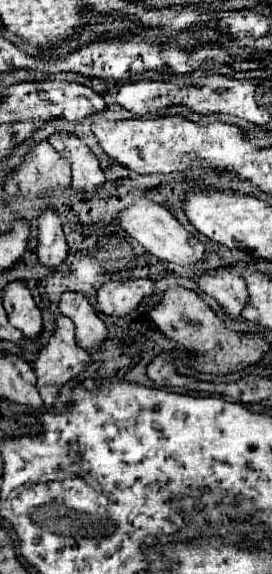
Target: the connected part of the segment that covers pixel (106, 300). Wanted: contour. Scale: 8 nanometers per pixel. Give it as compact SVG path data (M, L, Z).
M128 279L118 283L104 283L98 289L98 309L106 315L124 317L132 313L144 297L152 293L150 279Z

